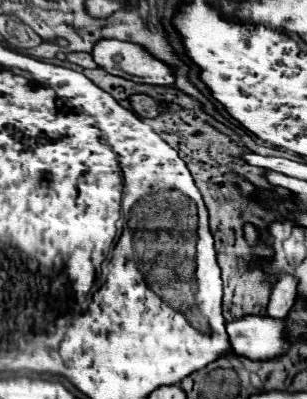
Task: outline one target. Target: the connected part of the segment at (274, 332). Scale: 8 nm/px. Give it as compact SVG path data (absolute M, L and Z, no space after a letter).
M245 316L243 320L235 320L227 324L231 352L237 356L245 356L249 360L269 360L283 354L291 344L285 334L285 320L275 320L271 316Z

